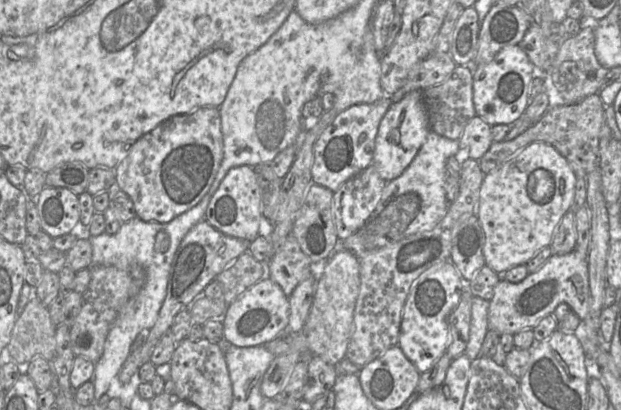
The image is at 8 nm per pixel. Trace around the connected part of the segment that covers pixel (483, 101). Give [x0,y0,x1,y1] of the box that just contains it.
[473,45,536,126]

